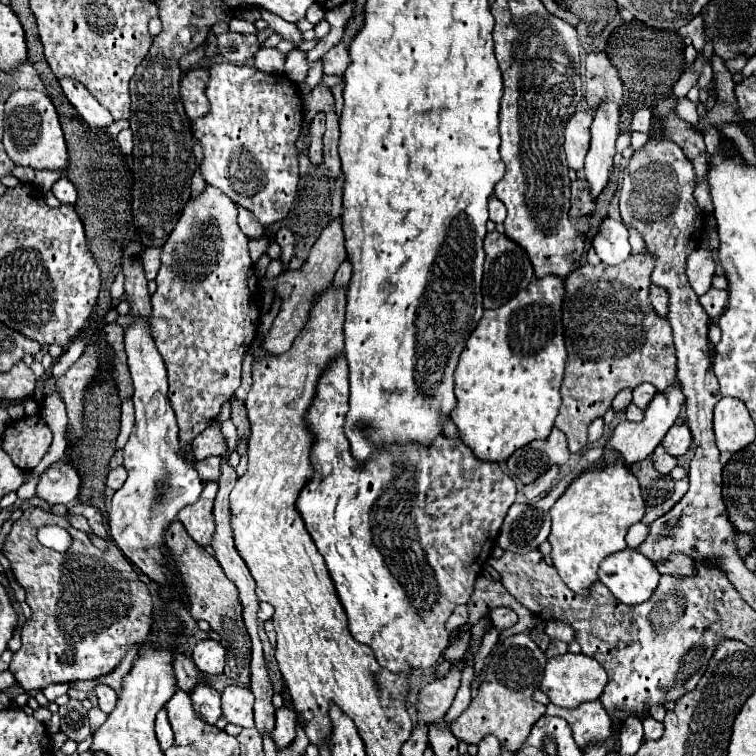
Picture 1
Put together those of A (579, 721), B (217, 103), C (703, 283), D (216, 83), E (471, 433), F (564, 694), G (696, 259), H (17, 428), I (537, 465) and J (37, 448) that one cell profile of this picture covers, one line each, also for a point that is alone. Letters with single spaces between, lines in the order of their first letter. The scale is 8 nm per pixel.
A
B D
C G
E
F
H J
I

